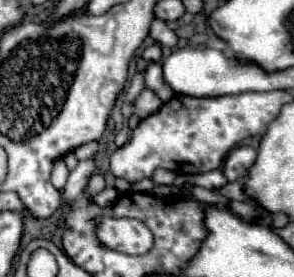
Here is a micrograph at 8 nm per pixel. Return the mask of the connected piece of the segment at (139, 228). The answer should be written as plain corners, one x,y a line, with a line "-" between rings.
98,216
96,238
108,250
124,254
146,254
152,248
152,232
134,218

